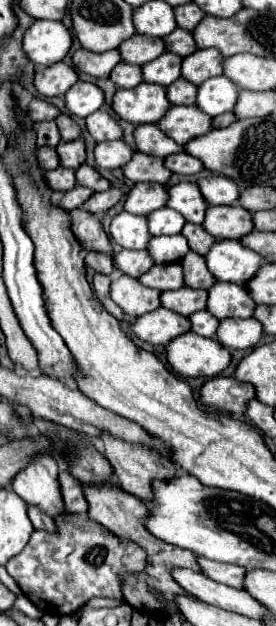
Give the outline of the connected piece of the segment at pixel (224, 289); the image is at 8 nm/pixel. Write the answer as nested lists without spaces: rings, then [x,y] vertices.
[[[216,281],[208,289],[208,305],[206,309],[216,317],[216,319],[226,319],[226,317],[240,317],[246,319],[252,315],[256,303],[248,295],[248,291],[242,285],[236,283],[222,283]]]

